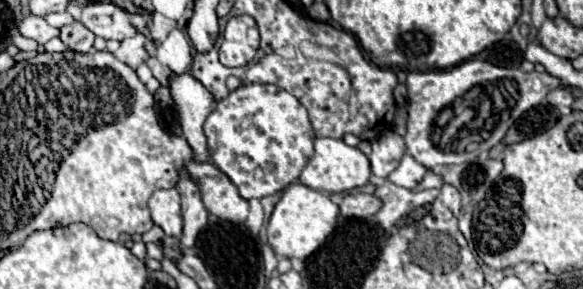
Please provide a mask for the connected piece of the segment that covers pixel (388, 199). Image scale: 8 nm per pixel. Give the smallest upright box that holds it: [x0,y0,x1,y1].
[374,182,440,234]

